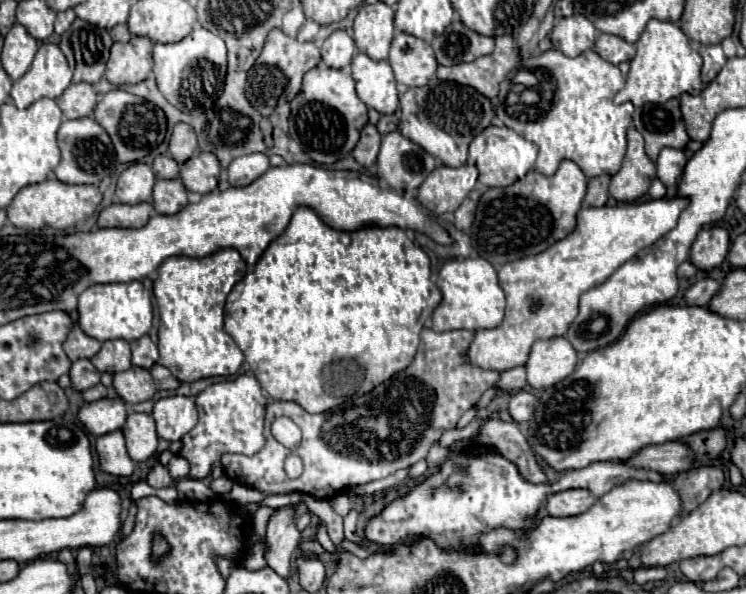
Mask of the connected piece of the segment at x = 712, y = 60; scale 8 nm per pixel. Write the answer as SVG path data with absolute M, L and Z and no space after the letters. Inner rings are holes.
M716 44L716 46L700 46L698 52L700 52L702 60L704 60L702 80L708 84L708 82L712 82L718 76L718 72L726 64L726 56L724 56L720 44Z

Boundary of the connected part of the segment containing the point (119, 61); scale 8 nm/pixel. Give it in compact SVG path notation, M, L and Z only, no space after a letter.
M132 36L126 44L114 42L104 72L106 80L114 86L138 84L146 80L152 70L152 46L152 40L144 36Z

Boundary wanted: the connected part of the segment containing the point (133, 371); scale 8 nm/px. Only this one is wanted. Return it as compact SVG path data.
M136 366L114 374L114 390L124 402L144 402L150 400L156 392L150 372Z

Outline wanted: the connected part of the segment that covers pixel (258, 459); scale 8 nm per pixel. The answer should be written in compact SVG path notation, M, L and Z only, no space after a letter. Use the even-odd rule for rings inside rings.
M424 328L412 364L368 392L362 406L350 404L322 414L310 414L296 402L270 402L264 448L254 456L224 454L220 462L226 476L264 494L302 492L318 500L330 500L352 486L382 480L396 470L410 468L426 458L428 448L440 440L446 430L456 428L458 418L500 380L500 372L482 370L468 362L472 334L470 330L434 332ZM280 416L292 418L302 430L302 444L296 450L288 450L270 434L272 422ZM292 452L304 462L304 472L296 480L290 480L284 472L284 460Z

